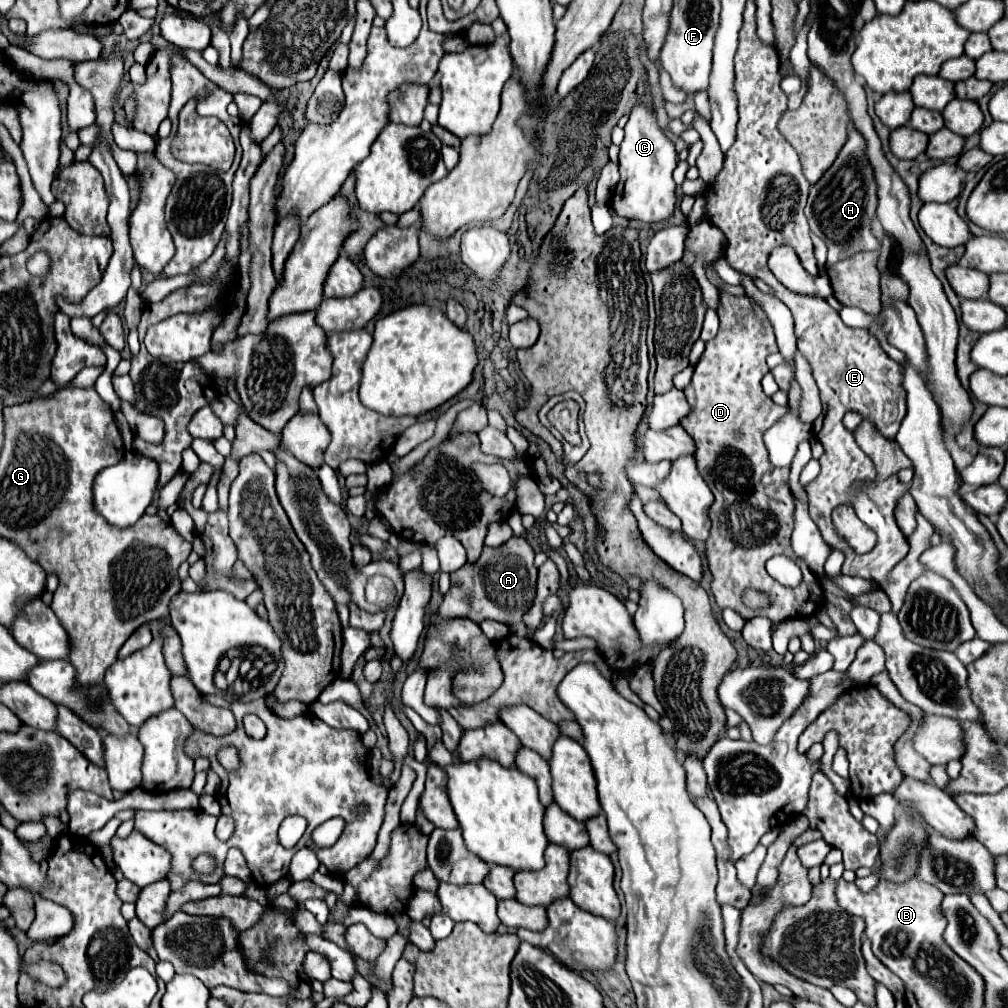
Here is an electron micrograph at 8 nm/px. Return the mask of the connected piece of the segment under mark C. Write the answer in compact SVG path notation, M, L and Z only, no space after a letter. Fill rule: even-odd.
M634 106L628 124L624 126L624 140L620 144L620 182L610 200L614 214L642 220L646 224L662 222L672 216L676 206L676 184L672 172L678 164L674 144L658 126L652 108Z

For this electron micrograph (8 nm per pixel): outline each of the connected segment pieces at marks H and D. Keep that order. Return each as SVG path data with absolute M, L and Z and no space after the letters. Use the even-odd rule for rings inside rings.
M850 124L846 144L842 146L832 168L828 168L828 172L810 188L808 204L804 208L810 230L818 238L822 238L828 246L828 262L830 264L836 264L838 260L850 258L850 256L854 256L856 252L862 252L862 250L878 250L880 242L876 240L876 236L872 236L872 230L870 230L870 222L874 220L874 212L876 212L876 206L878 206L878 194L876 192L878 192L878 184L876 184L872 166L868 164L868 156L864 156L864 136L860 136L860 132L856 132L856 128L852 128L852 124Z
M720 294L720 306L718 306L718 316L720 316L720 330L718 330L716 338L714 338L714 340L710 340L710 342L706 344L706 350L704 350L704 354L702 354L702 358L700 358L700 362L698 362L696 370L694 370L694 378L692 378L690 386L688 386L686 390L684 390L684 394L686 394L688 402L692 404L692 408L694 408L694 410L692 410L692 414L690 414L690 416L688 416L688 418L686 418L684 422L682 422L682 428L684 428L684 430L686 430L686 432L688 432L688 434L690 434L692 438L694 438L694 442L696 442L696 448L698 448L698 450L696 450L696 462L698 462L698 470L700 470L700 476L704 478L704 482L708 484L708 488L712 490L712 494L714 494L714 498L716 498L716 500L714 500L714 504L712 504L712 508L710 508L712 532L710 532L710 538L708 538L708 542L706 542L706 558L708 558L708 568L710 568L710 572L712 572L712 576L714 576L714 580L712 580L712 594L714 594L714 598L716 598L716 604L718 604L718 606L724 606L724 608L734 608L734 610L736 610L736 612L738 612L740 616L744 616L744 618L754 618L754 616L766 616L766 618L770 618L772 622L776 622L776 624L778 624L778 622L782 622L782 620L786 620L786 618L810 616L810 614L812 614L812 612L816 612L816 610L818 610L818 606L820 606L820 596L818 596L818 594L820 594L820 588L818 588L818 580L816 580L816 576L812 574L812 570L810 570L810 568L806 566L806 562L804 562L804 560L798 560L798 562L796 562L796 556L794 556L794 552L792 552L792 546L790 546L790 534L792 534L792 530L794 530L794 518L792 518L792 512L794 512L794 500L792 500L792 494L790 494L790 486L788 486L788 472L790 472L790 470L788 470L788 468L776 468L776 466L772 466L772 464L770 464L770 460L768 460L768 452L766 452L766 448L764 448L764 442L762 442L762 434L764 434L764 432L766 432L766 430L768 430L768 428L770 428L770 426L772 426L772 424L774 424L776 420L780 420L780 416L784 416L784 414L786 414L786 406L776 406L776 404L774 404L774 402L772 402L772 400L770 400L768 396L764 396L764 390L762 390L762 384L760 384L760 380L764 378L764 374L768 374L768 370L770 370L770 368L768 368L768 364L766 364L766 356L768 356L768 354L772 354L772 352L778 352L778 346L776 346L776 338L774 338L774 330L772 330L772 324L768 322L768 318L764 316L762 308L760 308L760 306L758 306L758 304L756 304L756 302L752 300L752 298L748 298L748 296L740 296L740 298L736 298L736 296L730 296L730 294ZM736 430L740 430L740 436L734 436L734 432L736 432ZM776 554L784 554L784 556L792 558L792 560L794 560L794 562L796 562L796 564L800 566L800 570L802 570L802 574L804 574L804 580L802 580L802 584L800 584L800 586L796 586L796 588L786 588L786 586L780 586L780 584L778 584L778 582L776 582L774 578L770 578L770 576L768 576L768 572L764 570L764 564L766 564L766 560L768 560L768 558L772 558L772 556L776 556ZM746 588L756 588L756 590L768 592L768 594L772 596L772 606L770 606L770 608L766 608L766 610L748 610L748 608L746 608L746 606L742 604L742 600L740 600L740 596L742 596L742 592L744 592Z

